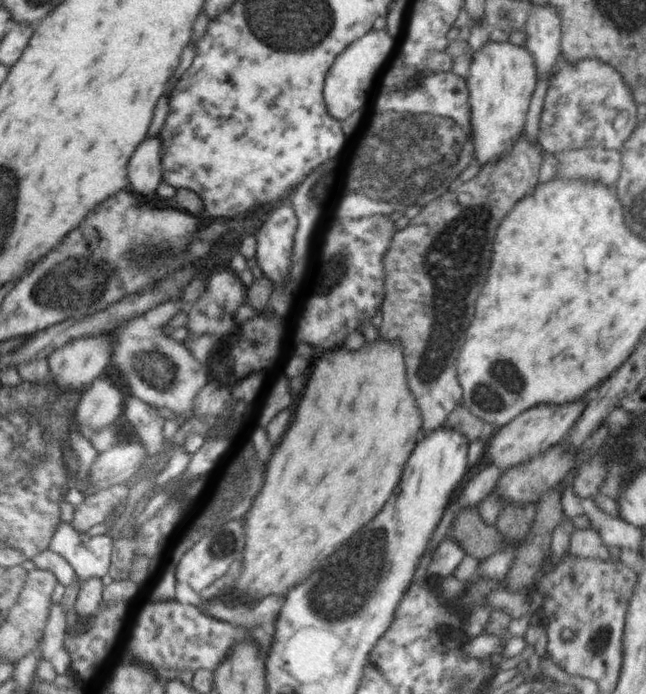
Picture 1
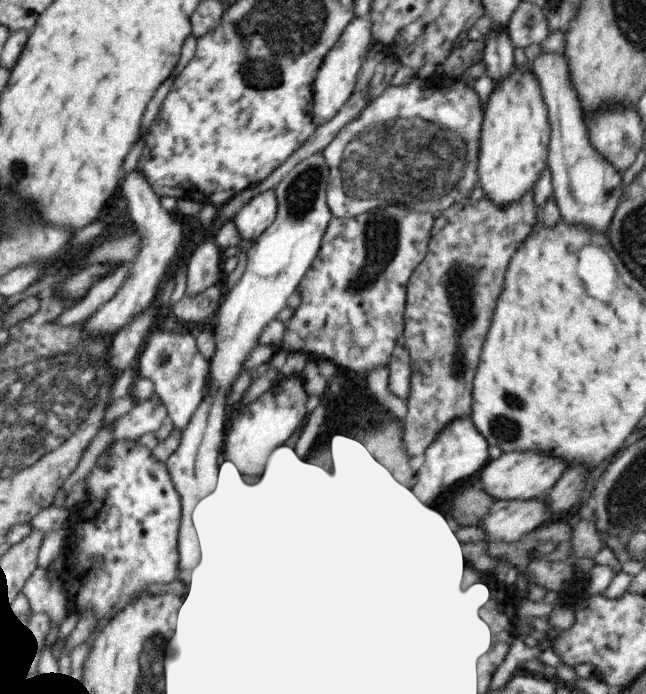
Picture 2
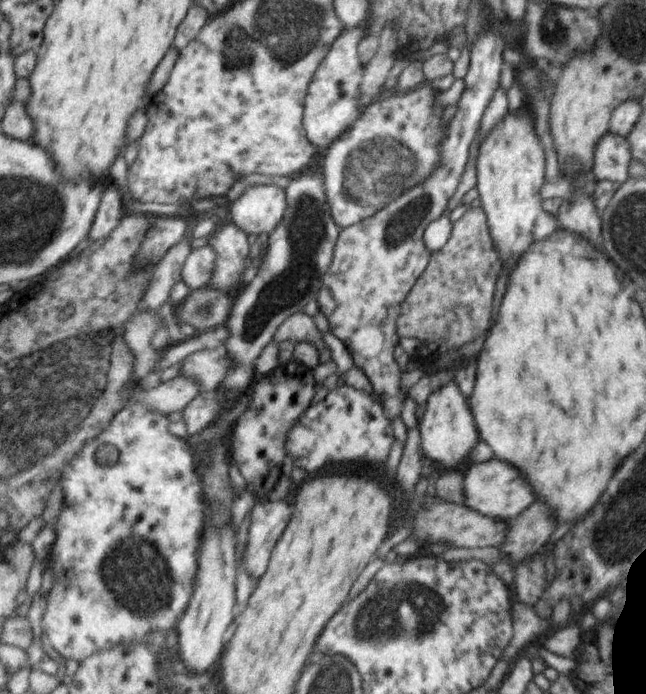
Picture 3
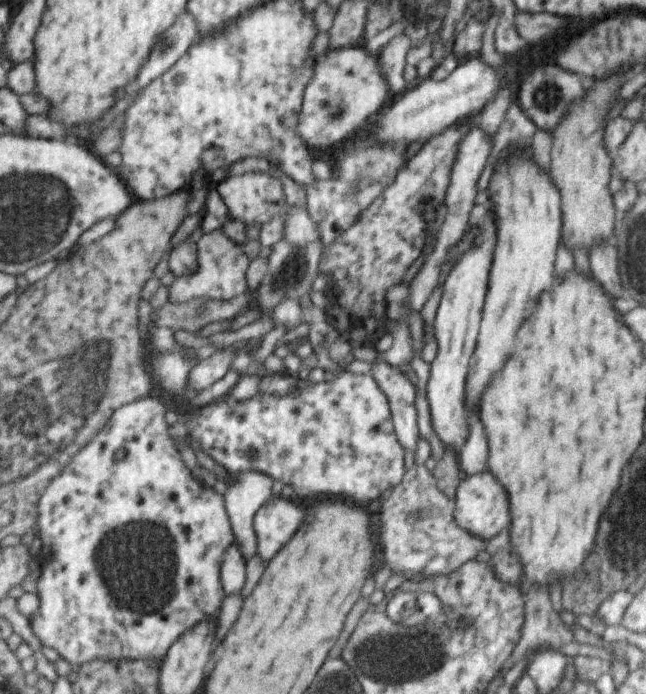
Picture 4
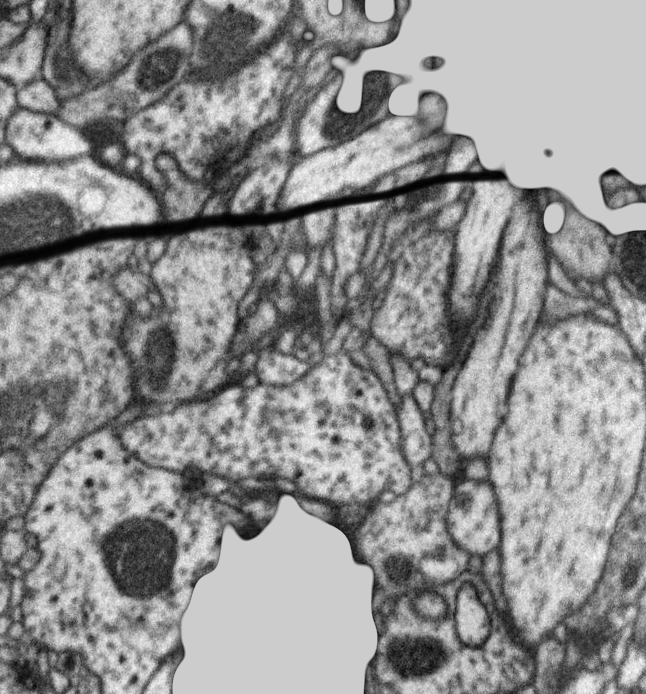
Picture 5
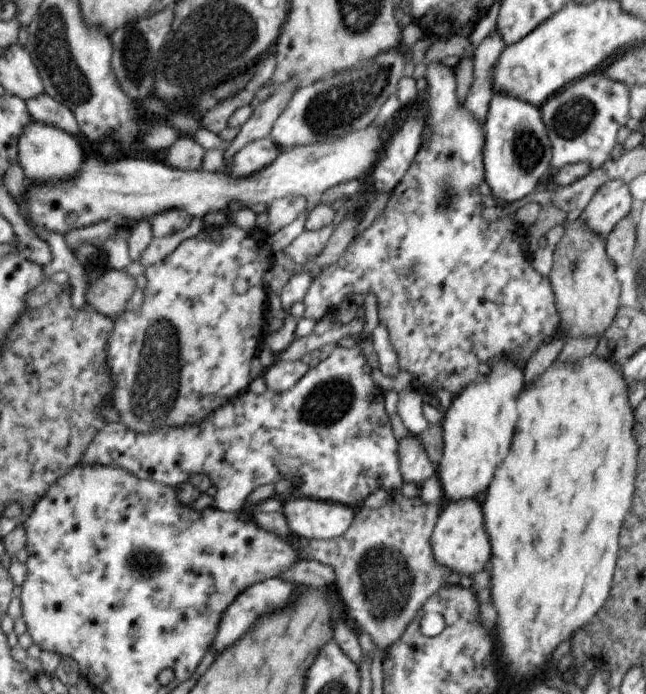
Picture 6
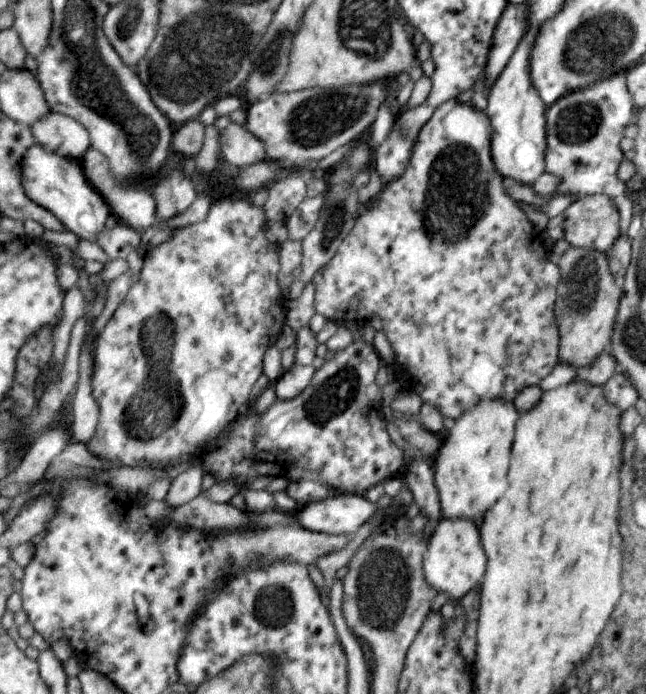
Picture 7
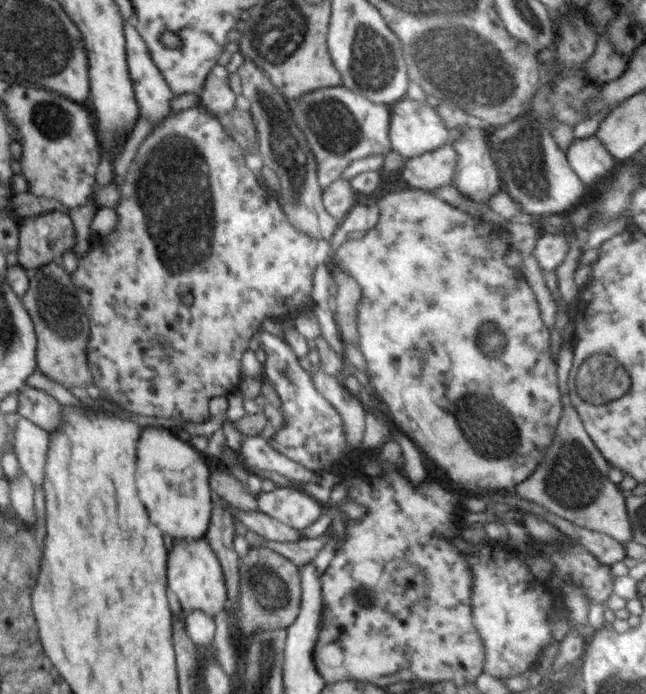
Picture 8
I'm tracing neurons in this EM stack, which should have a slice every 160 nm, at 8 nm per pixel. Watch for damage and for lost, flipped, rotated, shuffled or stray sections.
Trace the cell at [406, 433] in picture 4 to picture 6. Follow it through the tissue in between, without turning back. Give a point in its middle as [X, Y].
[415, 469]

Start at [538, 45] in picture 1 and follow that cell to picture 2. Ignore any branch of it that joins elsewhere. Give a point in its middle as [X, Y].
[587, 191]

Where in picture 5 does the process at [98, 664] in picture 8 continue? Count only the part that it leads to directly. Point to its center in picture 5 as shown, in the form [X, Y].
[567, 456]

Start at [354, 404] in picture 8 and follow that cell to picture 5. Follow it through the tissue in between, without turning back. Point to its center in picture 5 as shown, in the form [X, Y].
[272, 368]

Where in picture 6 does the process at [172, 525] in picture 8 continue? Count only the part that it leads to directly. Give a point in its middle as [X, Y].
[478, 428]

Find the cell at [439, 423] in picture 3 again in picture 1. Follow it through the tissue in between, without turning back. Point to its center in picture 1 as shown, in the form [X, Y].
[324, 635]

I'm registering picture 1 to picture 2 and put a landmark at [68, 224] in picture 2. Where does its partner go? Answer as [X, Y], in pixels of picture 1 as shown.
[62, 216]

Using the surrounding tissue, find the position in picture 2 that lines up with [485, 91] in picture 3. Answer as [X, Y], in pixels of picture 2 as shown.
[493, 83]

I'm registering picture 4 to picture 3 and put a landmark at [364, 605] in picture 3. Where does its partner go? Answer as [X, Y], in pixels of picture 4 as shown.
[363, 624]

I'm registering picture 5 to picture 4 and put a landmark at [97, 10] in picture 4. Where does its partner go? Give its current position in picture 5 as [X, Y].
[103, 14]

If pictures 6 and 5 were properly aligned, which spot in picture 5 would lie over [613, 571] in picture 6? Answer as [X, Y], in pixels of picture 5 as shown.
[610, 575]

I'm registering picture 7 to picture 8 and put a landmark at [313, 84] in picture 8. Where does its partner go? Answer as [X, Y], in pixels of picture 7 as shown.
[331, 88]

